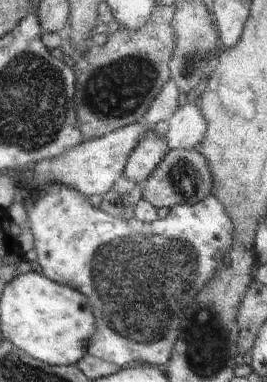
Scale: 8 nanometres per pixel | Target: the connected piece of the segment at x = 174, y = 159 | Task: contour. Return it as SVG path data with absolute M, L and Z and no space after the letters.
M174 148L166 154L165 160L153 171L153 174L143 183L143 200L156 209L177 205L192 205L205 201L212 193L212 174L206 166L206 158L198 149Z

